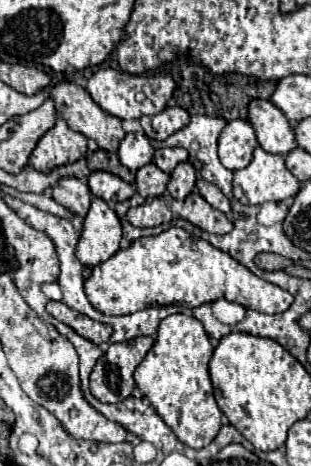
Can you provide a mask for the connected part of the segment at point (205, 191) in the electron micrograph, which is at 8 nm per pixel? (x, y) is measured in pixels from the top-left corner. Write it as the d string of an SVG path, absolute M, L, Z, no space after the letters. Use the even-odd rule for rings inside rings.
M198 177L198 183L196 183L196 189L200 191L200 195L214 207L214 209L218 209L218 211L222 211L224 215L228 215L228 217L232 217L232 207L230 207L230 201L228 201L228 197L218 189L218 187L214 187L212 183L208 183L208 181L204 181L202 177Z

